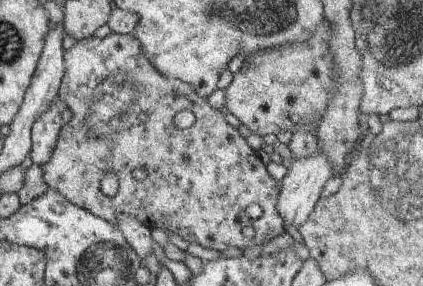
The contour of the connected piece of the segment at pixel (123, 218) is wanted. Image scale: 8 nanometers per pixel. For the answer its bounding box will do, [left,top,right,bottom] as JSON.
[116,214,155,259]

